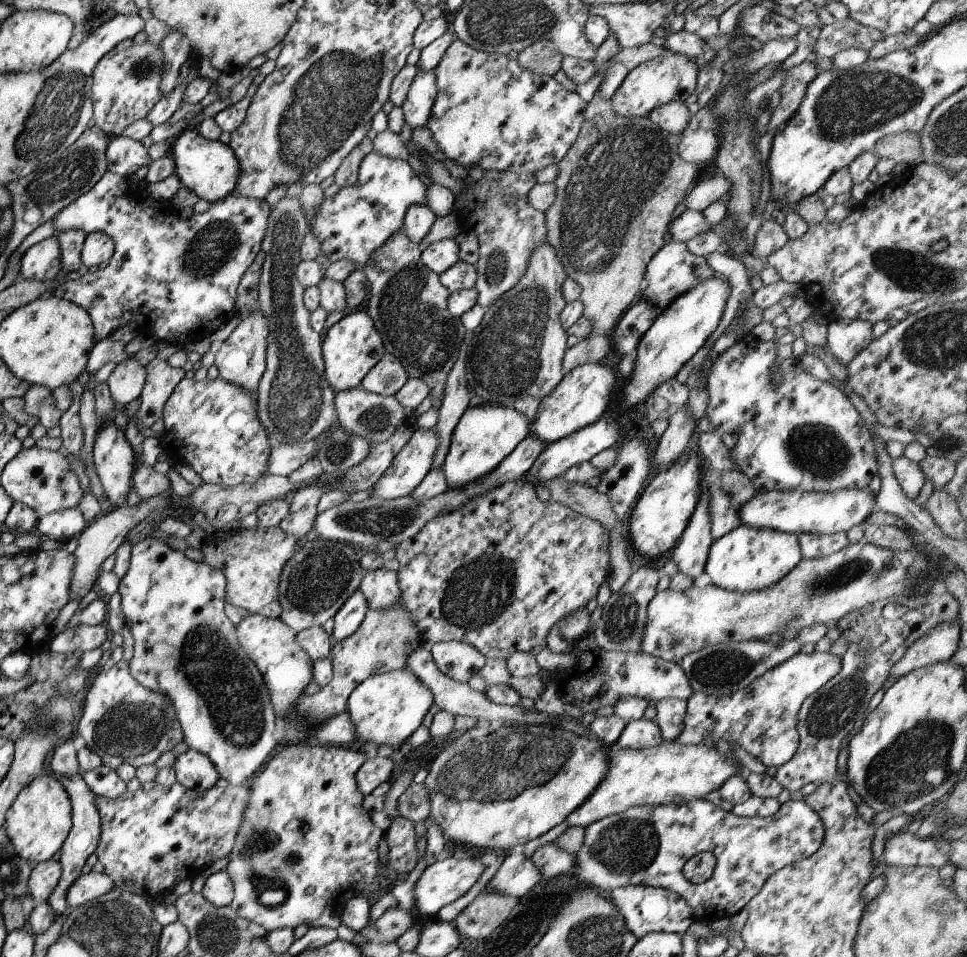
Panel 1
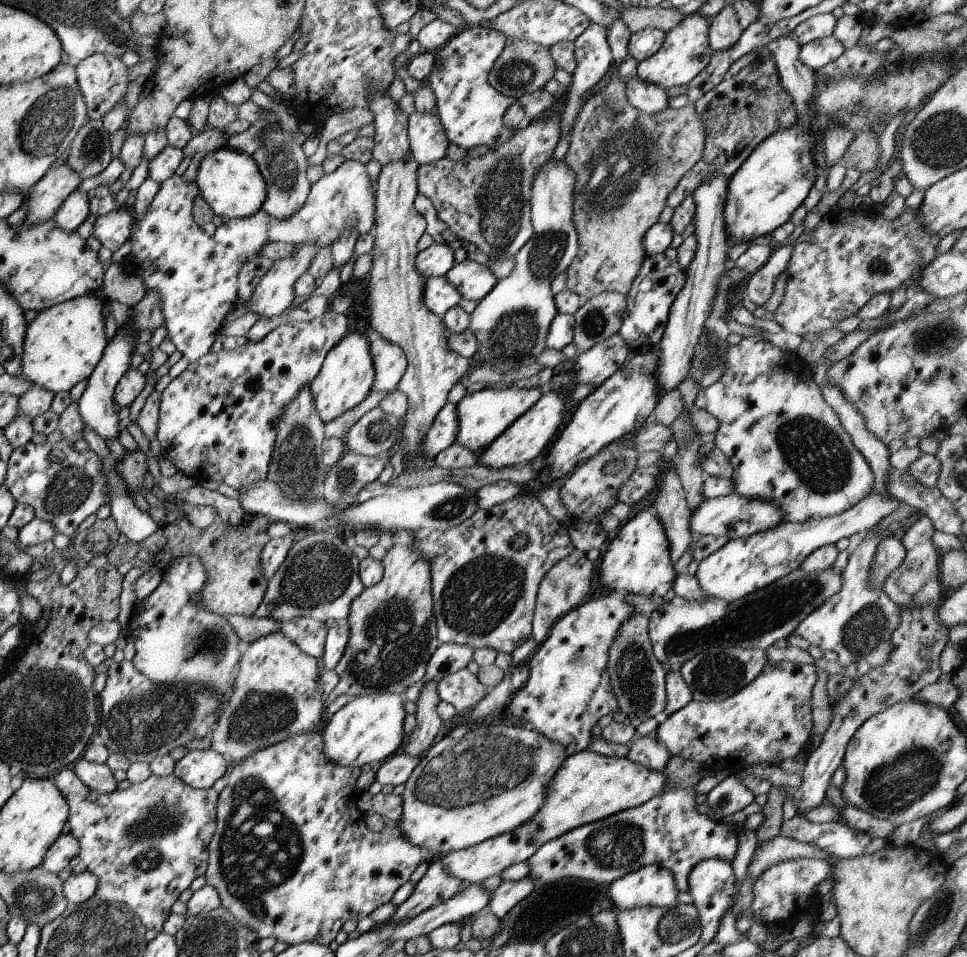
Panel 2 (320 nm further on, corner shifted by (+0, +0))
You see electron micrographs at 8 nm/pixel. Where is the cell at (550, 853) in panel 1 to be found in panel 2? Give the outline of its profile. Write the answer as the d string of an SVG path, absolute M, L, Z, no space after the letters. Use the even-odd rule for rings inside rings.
M528 876L518 881L502 882L498 889L490 896L486 909L498 919L503 918L510 908L521 902L533 890L533 885L532 880Z

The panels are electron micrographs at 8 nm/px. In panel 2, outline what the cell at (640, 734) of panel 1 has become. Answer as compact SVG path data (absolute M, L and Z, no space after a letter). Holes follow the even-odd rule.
M651 736L633 739L629 744L629 752L626 756L635 764L643 765L650 771L659 772L665 768L669 757L669 751L655 742Z

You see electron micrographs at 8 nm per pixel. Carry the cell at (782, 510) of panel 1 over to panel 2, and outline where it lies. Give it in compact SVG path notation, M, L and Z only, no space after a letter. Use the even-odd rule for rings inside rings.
M731 492L725 496L703 499L702 503L695 507L690 514L688 526L690 532L696 532L701 537L709 535L736 539L749 537L781 522L782 512L778 507L774 507L768 502L745 498L735 492Z

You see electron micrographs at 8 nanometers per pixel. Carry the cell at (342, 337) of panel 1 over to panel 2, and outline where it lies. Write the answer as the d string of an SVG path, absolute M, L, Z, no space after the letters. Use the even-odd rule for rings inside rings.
M348 333L325 354L319 372L308 384L318 417L325 423L360 403L371 390L374 370L369 342L359 333Z

